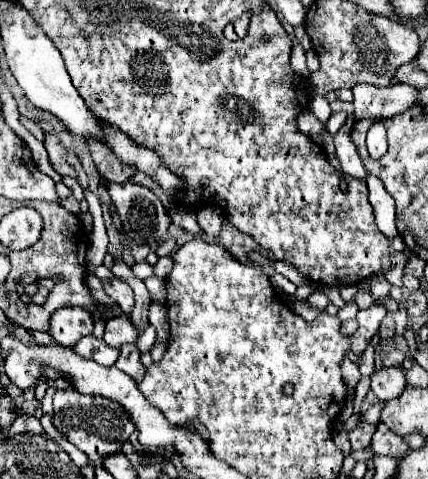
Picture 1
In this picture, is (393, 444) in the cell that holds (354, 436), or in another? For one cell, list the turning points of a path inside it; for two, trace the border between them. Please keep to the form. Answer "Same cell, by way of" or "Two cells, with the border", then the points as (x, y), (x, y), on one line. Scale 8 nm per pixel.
Two cells, with the border (371, 446), (373, 435), (377, 430), (377, 424)

